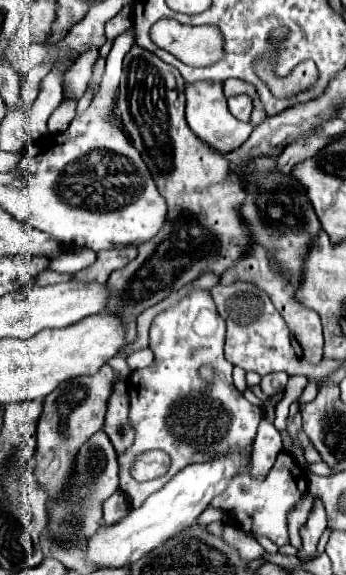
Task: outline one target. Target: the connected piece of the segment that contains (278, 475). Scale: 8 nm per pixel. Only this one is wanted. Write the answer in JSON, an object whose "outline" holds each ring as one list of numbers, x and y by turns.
{"outline":[[281,451,271,468,271,472,267,474,265,482,255,482,249,474,237,476,229,488,225,490,225,494,217,496,211,506,221,508,229,514,233,514,239,520,239,528,243,528,245,532,261,534,267,536,271,542,275,542,277,546,289,544,289,532,287,532,287,514,299,504,299,500,307,494,307,476,301,474,301,468,297,464,293,464,289,453]]}

